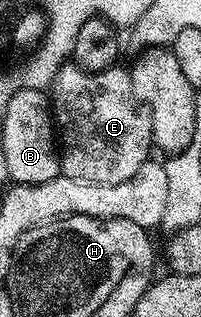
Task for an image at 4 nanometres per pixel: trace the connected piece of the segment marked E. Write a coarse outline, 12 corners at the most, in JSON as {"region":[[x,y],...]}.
{"region":[[66,63],[50,86],[61,174],[126,183],[153,152],[132,74]]}

